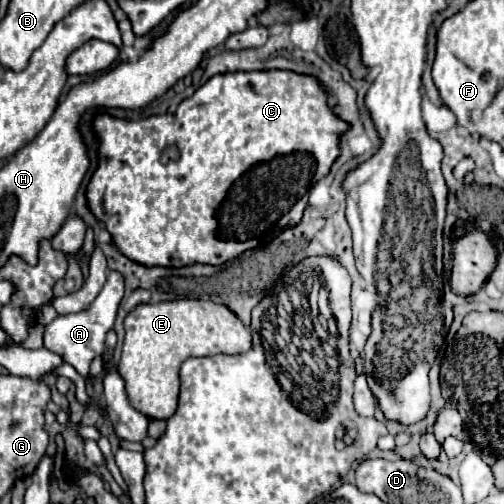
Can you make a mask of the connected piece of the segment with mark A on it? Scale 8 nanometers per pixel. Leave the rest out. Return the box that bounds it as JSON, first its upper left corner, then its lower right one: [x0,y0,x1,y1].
[43,270,123,378]

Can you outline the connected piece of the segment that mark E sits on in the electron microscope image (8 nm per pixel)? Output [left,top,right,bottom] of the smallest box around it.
[117,298,251,420]

